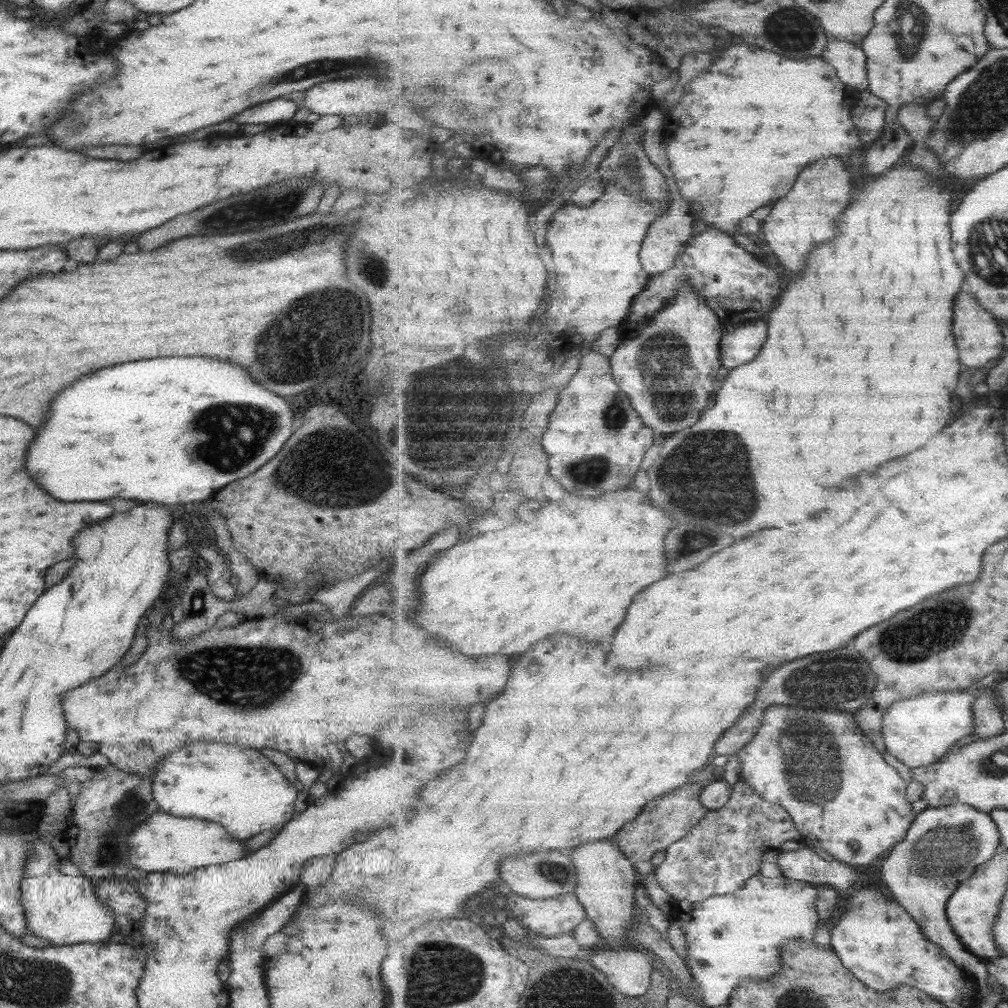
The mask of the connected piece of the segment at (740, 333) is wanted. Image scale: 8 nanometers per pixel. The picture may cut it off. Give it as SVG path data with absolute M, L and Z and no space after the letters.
M767 318L749 320L723 330L721 341L722 364L734 369L757 358L767 342Z

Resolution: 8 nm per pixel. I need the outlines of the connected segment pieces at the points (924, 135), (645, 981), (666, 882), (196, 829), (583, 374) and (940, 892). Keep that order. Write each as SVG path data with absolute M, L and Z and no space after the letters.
M905 103L898 110L898 119L913 142L925 141L934 131L936 121L927 116L927 109L919 103Z
M636 947L595 952L590 961L604 972L613 986L627 996L643 996L652 986L653 958Z
M738 780L732 792L723 808L709 810L684 839L673 843L666 851L666 859L656 868L660 885L677 903L687 906L712 896L737 892L749 879L759 875L761 862L772 860L782 852L785 842L799 842L803 838L787 810L764 800L750 784Z
M162 811L154 812L151 816L146 816L145 822L138 824L132 830L126 843L128 844L128 864L146 874L168 871L169 873L181 875L192 872L195 868L239 860L249 854L244 847L245 841L230 838L225 828L215 821L209 822L203 819L179 818L165 814Z
M585 346L586 352L579 362L577 372L558 394L555 408L549 414L549 426L543 433L541 444L550 458L551 476L567 492L577 492L579 496L587 498L599 498L605 492L615 492L633 485L639 468L643 468L641 462L651 444L656 443L658 435L641 420L640 414L633 408L629 395L617 384L610 357L595 353L588 347Z
M951 804L951 806L943 806L943 808L926 807L924 811L921 811L916 815L916 819L913 821L908 835L899 844L897 844L895 848L892 849L883 864L881 864L880 878L883 882L885 882L895 900L901 904L901 906L903 906L903 908L905 908L905 910L907 910L907 912L909 912L909 914L920 924L922 931L925 933L925 936L929 937L929 940L938 944L944 950L944 953L956 962L956 965L964 968L964 971L970 976L971 980L976 980L978 989L980 990L980 994L978 994L978 1004L982 998L985 998L985 996L992 995L996 991L996 987L995 984L992 988L987 985L987 976L990 975L988 973L988 964L981 962L980 957L978 957L975 953L969 952L961 940L958 939L958 936L948 919L948 902L952 894L957 890L957 887L960 886L961 880L969 879L976 872L976 868L979 867L980 864L988 863L989 860L996 855L996 852L1001 849L1001 847L1002 840L1000 828L997 826L996 821L993 820L993 817L989 813L981 812L980 810L973 808L973 806L969 806L969 804Z

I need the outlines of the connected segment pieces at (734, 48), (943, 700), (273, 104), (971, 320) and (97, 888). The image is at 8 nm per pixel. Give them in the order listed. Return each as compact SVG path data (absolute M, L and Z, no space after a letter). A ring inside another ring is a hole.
M745 42L713 50L715 54L715 64L685 86L687 100L673 110L673 116L679 116L679 122L671 122L667 152L683 198L687 198L695 210L701 208L702 213L693 216L733 235L741 232L740 222L744 218L787 196L799 174L809 164L829 156L837 156L841 160L851 158L863 150L864 141L854 123L851 106L847 104L847 85L840 79L836 68L822 56L791 60ZM701 82L703 120L697 122L699 110L695 106L701 104Z
M967 691L924 692L919 696L900 700L885 713L883 738L888 752L912 770L931 766L949 754L951 746L974 732L974 704L977 698Z
M275 97L273 100L247 108L243 112L235 114L229 120L237 122L237 124L267 124L274 126L290 121L297 108L295 104L296 102L289 99Z
M961 292L957 296L953 332L957 332L957 346L961 348L961 362L967 364L965 368L977 370L983 368L985 364L989 364L991 360L1002 358L1003 352L1005 352L1005 340L1003 340L1003 332L1001 331L1002 327L1001 322L997 322L997 319L975 300L973 294Z
M117 877L92 880L94 895L97 900L106 904L116 920L126 923L127 919L137 922L144 917L146 902L138 892L129 892L129 880L125 882Z

